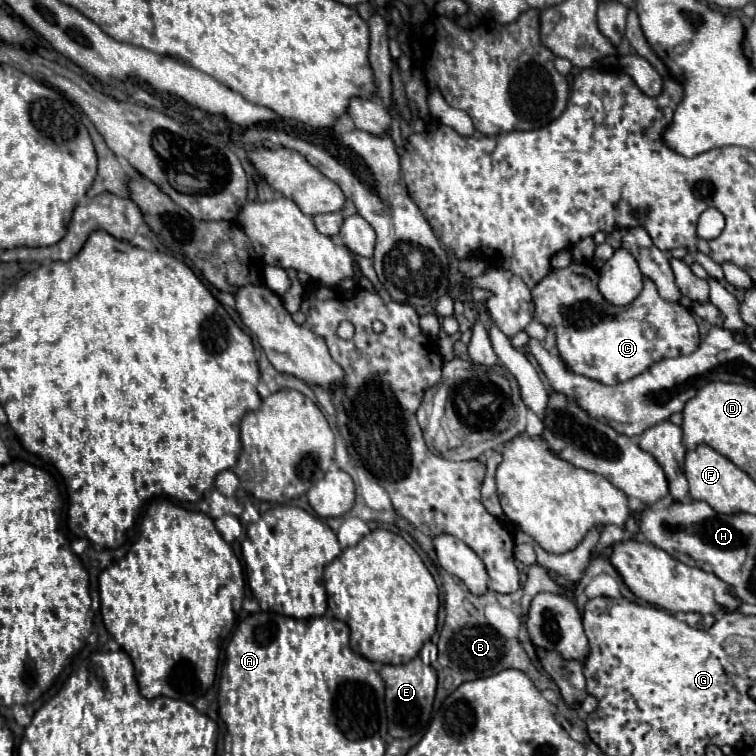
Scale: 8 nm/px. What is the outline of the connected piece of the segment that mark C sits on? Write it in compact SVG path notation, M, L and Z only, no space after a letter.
M572 261L564 269L552 269L536 287L532 287L534 319L546 329L554 329L556 349L576 375L584 375L604 385L616 385L640 375L664 357L680 357L696 351L700 333L692 313L680 303L664 301L648 277L644 279L640 295L626 309L612 309L598 291L598 281L586 275L590 271L592 265Z

